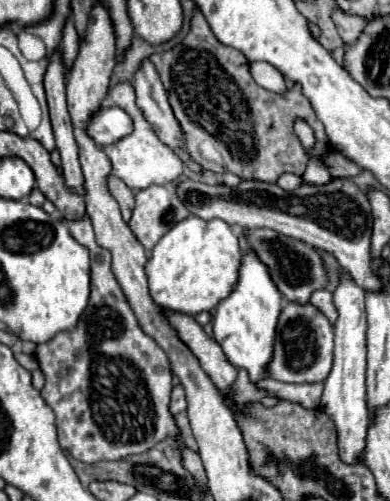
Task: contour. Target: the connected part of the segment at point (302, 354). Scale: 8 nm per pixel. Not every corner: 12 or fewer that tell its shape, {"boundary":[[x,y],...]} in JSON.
{"boundary":[[285,303],[271,377],[323,383],[333,327],[313,305]]}

